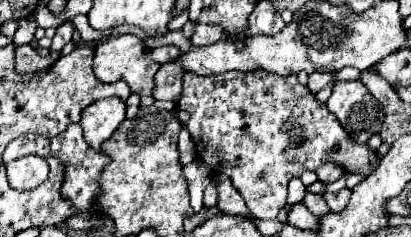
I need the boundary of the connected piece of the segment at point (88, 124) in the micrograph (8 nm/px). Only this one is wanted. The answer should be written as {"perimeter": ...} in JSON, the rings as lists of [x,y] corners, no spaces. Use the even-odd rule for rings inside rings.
{"perimeter":[[[110,97],[88,105],[82,113],[80,125],[84,129],[84,137],[88,145],[96,151],[102,149],[102,143],[112,137],[112,133],[126,119],[126,103],[120,97]]]}

